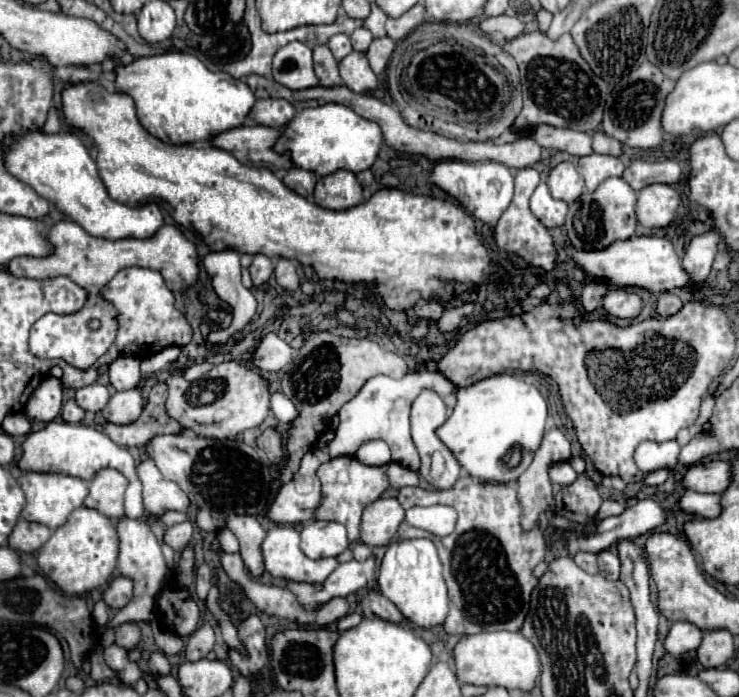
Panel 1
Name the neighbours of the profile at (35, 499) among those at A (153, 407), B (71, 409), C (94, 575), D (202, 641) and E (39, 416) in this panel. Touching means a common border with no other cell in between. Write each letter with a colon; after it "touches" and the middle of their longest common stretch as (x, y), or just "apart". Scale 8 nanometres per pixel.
A: apart
B: apart
C: touches (67, 518)
D: apart
E: apart

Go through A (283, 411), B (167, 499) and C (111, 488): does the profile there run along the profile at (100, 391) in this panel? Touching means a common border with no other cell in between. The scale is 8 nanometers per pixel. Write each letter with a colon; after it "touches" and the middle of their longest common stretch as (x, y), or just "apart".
A: apart
B: apart
C: apart

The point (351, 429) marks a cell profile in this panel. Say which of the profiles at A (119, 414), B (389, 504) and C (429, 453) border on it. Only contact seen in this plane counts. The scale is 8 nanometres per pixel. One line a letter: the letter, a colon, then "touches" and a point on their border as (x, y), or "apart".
A: apart
B: apart
C: touches (409, 423)

